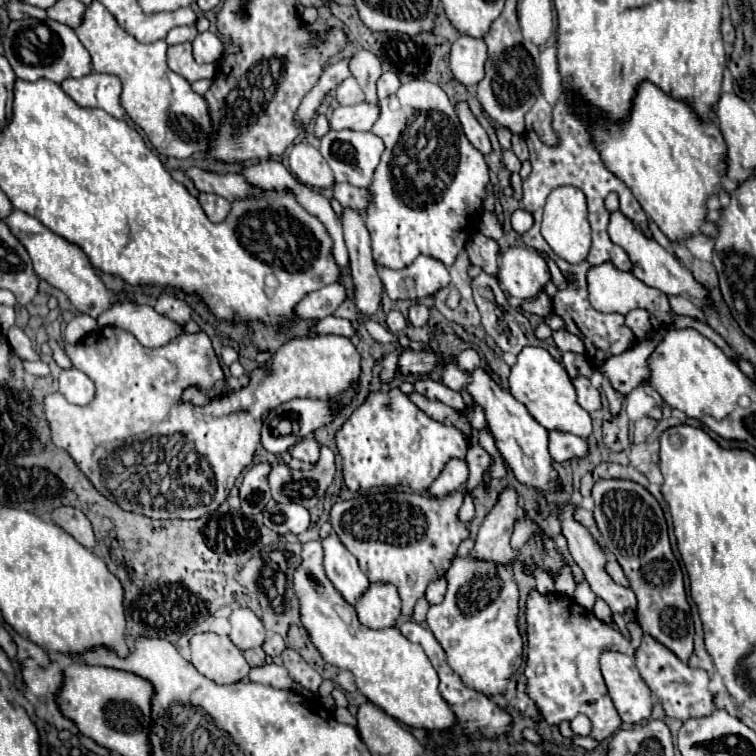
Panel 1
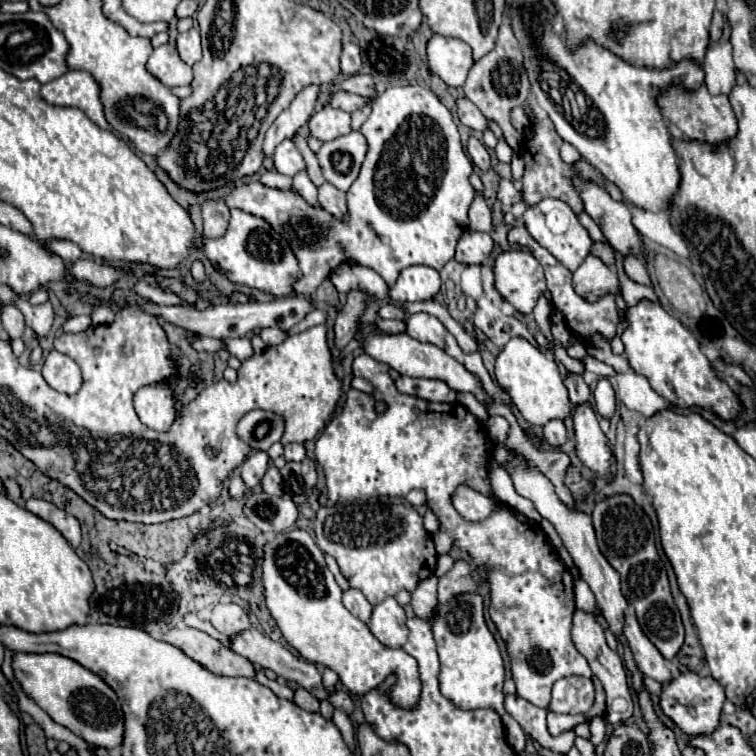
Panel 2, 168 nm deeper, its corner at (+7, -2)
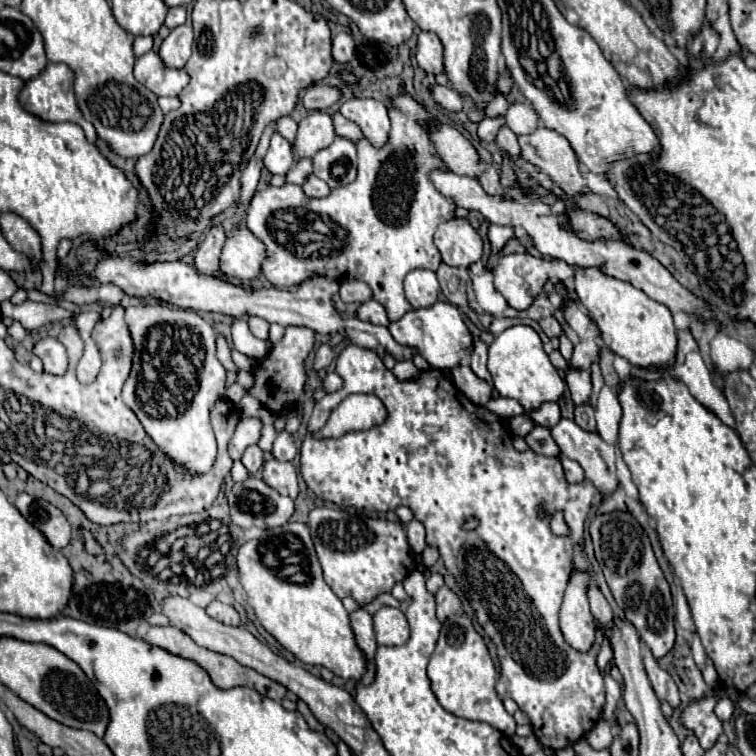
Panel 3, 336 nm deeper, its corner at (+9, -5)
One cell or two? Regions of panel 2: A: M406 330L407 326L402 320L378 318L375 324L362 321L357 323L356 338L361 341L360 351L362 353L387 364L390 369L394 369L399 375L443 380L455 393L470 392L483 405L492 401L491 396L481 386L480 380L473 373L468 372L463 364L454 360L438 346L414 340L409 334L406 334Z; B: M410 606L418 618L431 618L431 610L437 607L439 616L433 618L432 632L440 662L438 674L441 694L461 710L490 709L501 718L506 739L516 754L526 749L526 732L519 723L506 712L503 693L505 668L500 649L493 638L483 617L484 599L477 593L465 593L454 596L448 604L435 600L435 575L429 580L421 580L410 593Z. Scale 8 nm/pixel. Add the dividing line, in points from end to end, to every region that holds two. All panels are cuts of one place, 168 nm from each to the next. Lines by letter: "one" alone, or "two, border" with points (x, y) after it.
A: two, border (375, 323), (382, 331), (387, 333), (405, 333)
B: one

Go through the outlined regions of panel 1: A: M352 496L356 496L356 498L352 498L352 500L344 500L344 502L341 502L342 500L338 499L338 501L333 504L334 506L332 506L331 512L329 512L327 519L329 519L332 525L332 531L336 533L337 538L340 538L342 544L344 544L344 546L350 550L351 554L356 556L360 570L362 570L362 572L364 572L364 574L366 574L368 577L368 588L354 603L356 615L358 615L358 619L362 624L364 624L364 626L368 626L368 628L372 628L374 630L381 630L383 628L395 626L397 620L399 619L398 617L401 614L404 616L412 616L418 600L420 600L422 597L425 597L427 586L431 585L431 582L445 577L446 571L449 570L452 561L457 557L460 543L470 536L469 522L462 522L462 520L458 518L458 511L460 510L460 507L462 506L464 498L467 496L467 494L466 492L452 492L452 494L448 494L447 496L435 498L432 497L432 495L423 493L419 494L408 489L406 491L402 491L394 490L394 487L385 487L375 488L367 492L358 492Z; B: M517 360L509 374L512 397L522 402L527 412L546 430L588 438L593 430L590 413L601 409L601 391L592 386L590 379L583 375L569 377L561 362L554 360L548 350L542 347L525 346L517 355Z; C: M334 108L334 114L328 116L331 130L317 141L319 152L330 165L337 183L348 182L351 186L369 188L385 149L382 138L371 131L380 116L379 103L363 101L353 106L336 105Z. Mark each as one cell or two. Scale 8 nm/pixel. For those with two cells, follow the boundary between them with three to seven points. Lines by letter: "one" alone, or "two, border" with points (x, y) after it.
A: two, border (369, 582), (387, 581), (391, 583), (395, 587), (400, 599), (401, 613)
B: two, border (571, 377), (570, 380), (576, 392), (576, 400), (589, 413)
C: two, border (331, 129), (346, 128), (370, 131)

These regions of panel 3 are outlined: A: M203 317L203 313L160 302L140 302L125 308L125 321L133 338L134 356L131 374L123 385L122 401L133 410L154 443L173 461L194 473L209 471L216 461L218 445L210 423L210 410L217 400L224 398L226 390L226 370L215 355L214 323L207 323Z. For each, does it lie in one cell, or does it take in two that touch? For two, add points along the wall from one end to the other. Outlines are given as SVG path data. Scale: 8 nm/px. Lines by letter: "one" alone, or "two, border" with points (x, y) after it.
A: one

